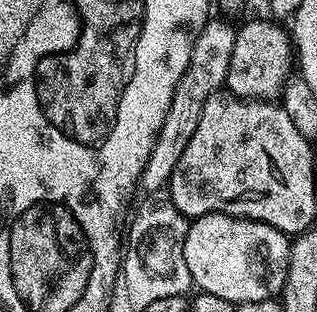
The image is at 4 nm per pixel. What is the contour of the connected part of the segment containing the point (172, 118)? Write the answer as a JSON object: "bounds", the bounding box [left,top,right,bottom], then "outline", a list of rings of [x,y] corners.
{"bounds":[138,17,236,195],"outline":[[[212,17],[205,28],[201,28],[201,36],[197,36],[197,44],[193,44],[193,56],[189,56],[189,68],[185,68],[185,76],[181,76],[173,92],[173,104],[169,104],[169,112],[165,112],[165,124],[161,124],[153,152],[149,152],[149,160],[139,177],[138,189],[143,190],[144,195],[155,194],[170,183],[173,168],[177,168],[177,160],[181,160],[181,152],[185,152],[189,145],[189,139],[197,128],[197,120],[201,120],[201,108],[205,108],[205,100],[226,87],[236,27],[222,22],[227,20],[218,17]]]}

